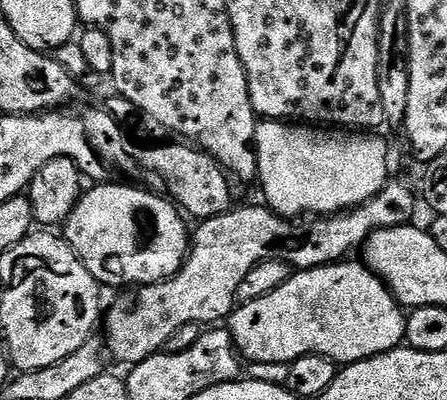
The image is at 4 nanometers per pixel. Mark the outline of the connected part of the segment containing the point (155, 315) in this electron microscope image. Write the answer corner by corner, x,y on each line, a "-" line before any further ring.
397,177
391,178
383,187
380,193
376,193
372,196
367,203
361,203
359,207
355,207
348,211
341,213
335,213
329,217
287,217
284,215
277,215
275,211
271,211
269,207
265,205
259,205
259,207
241,207
241,205
235,206
233,209
224,212
220,217
212,217
211,219
203,219
197,224
198,228
193,228
192,231
192,246
187,254
186,262
182,264
182,268
174,274
170,279
163,279
161,283
151,283
141,288
142,293
138,297
138,304
135,307
114,307
105,312
104,315
104,327
106,323
106,335
104,334
104,347
108,352
109,358
114,359
118,363
126,363
125,365
133,365
136,363
142,363
148,357
159,354
163,350
162,347
174,334
177,333
181,327
190,327
193,323
206,323
202,325
218,325
221,321
229,320
230,316
234,313
236,306
236,296
240,289
240,281
244,281
244,277
248,277
248,273
252,273
252,269
256,269
256,265
260,265
265,259
275,259
281,263
287,263
292,269
299,271
307,271
313,267
327,267
329,263
336,263
347,258
346,255
354,246
357,248
359,244
365,240
366,236
373,234
374,231
392,229
393,227
405,227
411,222
410,219
414,215
414,195
416,199
416,191
409,187
402,179

